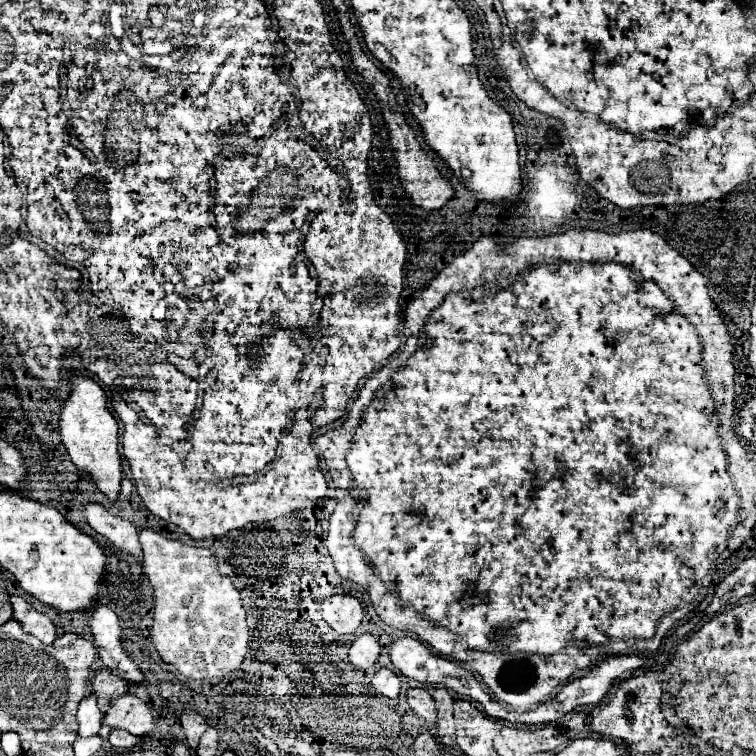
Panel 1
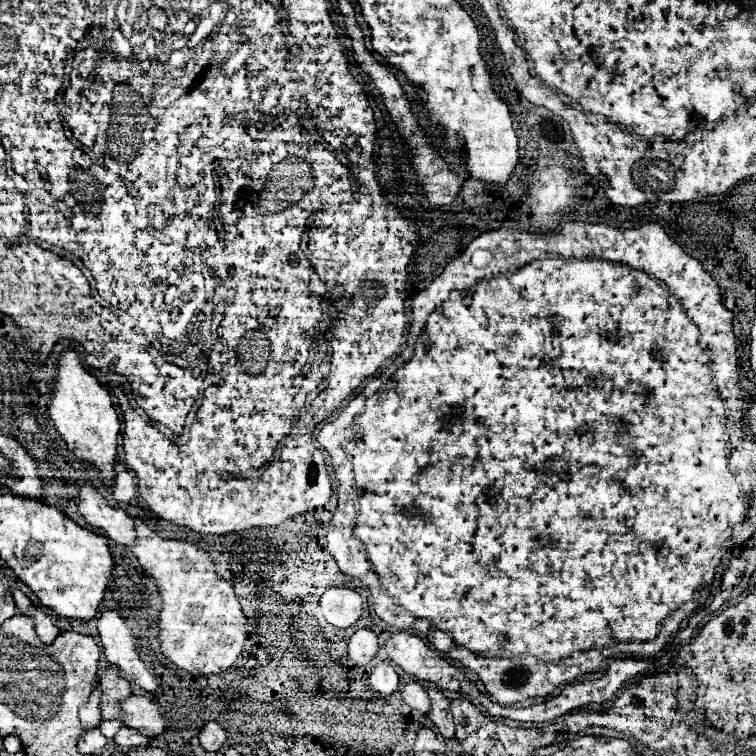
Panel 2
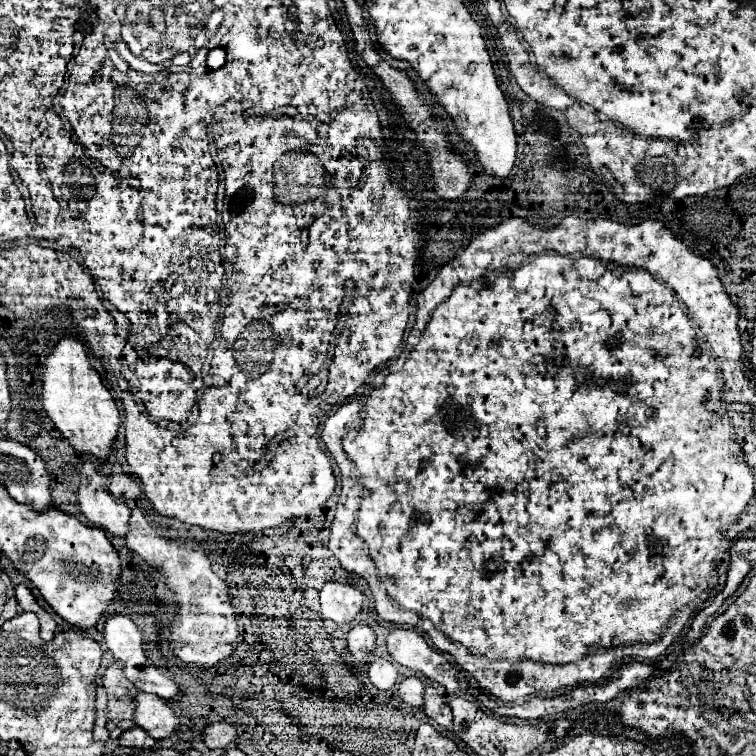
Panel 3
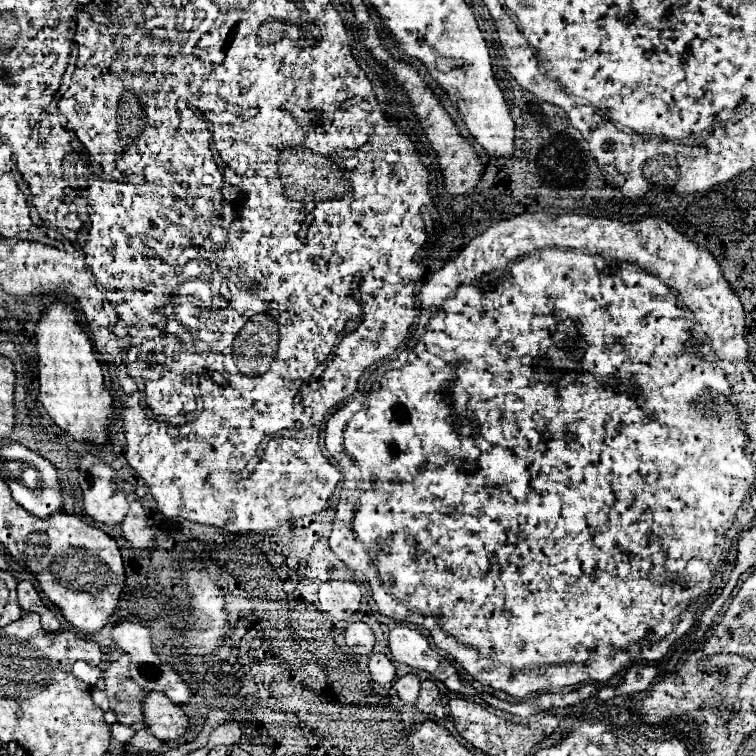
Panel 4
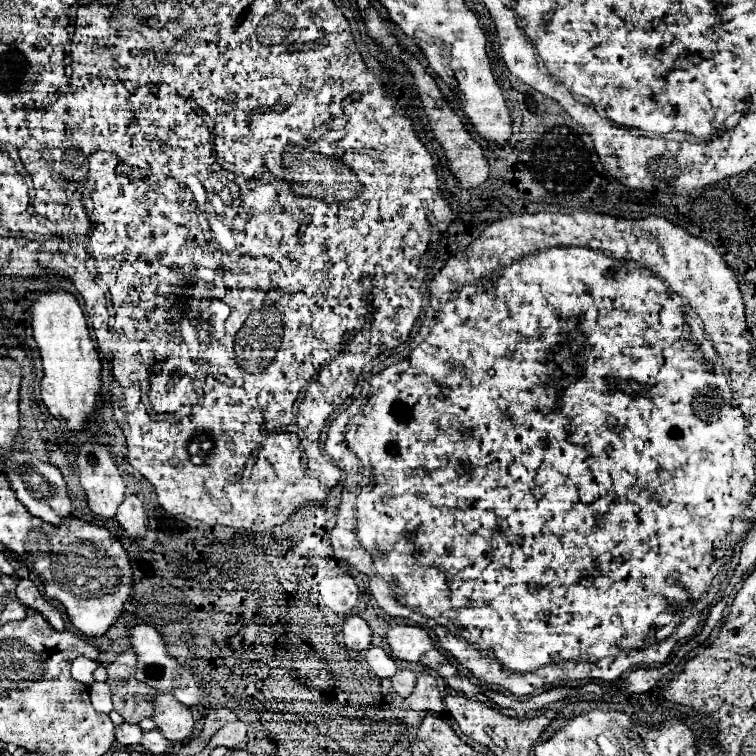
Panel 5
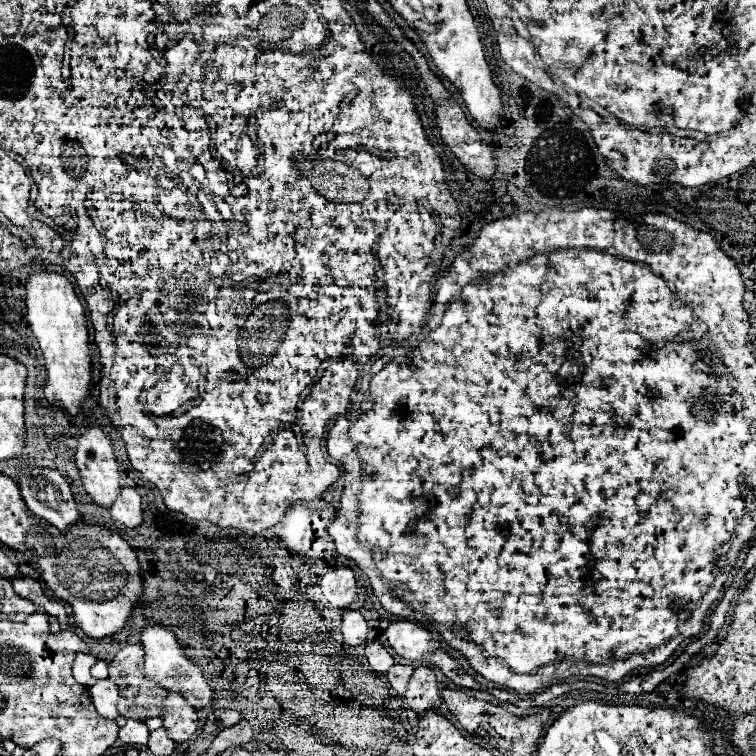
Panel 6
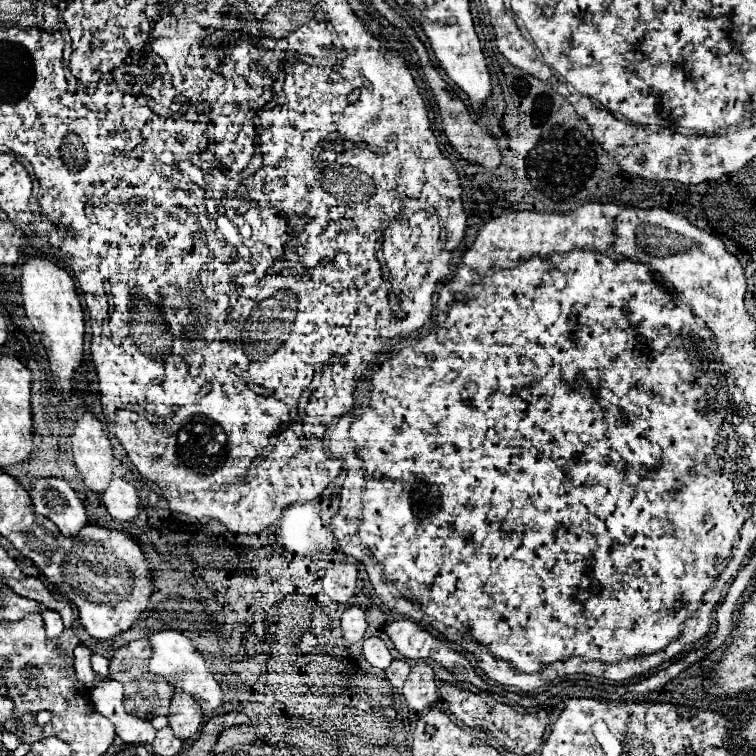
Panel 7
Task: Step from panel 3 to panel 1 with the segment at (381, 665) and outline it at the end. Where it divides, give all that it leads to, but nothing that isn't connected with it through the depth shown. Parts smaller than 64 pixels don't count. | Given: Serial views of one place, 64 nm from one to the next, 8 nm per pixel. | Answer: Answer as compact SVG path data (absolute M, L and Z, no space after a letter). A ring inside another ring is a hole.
M380 668L372 676L372 687L383 696L392 696L392 698L400 696L400 686L402 686L400 676L388 668Z

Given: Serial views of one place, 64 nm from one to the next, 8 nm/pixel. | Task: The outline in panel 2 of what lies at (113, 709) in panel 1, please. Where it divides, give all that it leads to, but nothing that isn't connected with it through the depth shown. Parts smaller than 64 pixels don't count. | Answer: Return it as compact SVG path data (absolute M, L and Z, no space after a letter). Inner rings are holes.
M134 694L122 702L122 722L144 736L158 736L168 730L168 720L158 710L158 704L150 694Z

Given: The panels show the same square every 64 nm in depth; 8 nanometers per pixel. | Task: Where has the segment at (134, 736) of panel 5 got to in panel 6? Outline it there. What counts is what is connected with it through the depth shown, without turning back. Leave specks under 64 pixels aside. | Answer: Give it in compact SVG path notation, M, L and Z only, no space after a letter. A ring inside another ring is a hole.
M126 718L126 724L119 729L118 738L124 744L146 746L150 730L143 721L130 720Z

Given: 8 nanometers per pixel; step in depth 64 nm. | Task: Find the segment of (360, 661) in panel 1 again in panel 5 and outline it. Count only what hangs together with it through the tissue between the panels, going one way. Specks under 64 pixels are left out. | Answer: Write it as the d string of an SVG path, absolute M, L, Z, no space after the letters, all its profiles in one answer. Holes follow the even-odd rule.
M348 614L344 618L344 626L342 626L342 632L344 632L344 644L352 650L364 650L370 646L370 628L366 624L364 618L356 616L356 614Z

